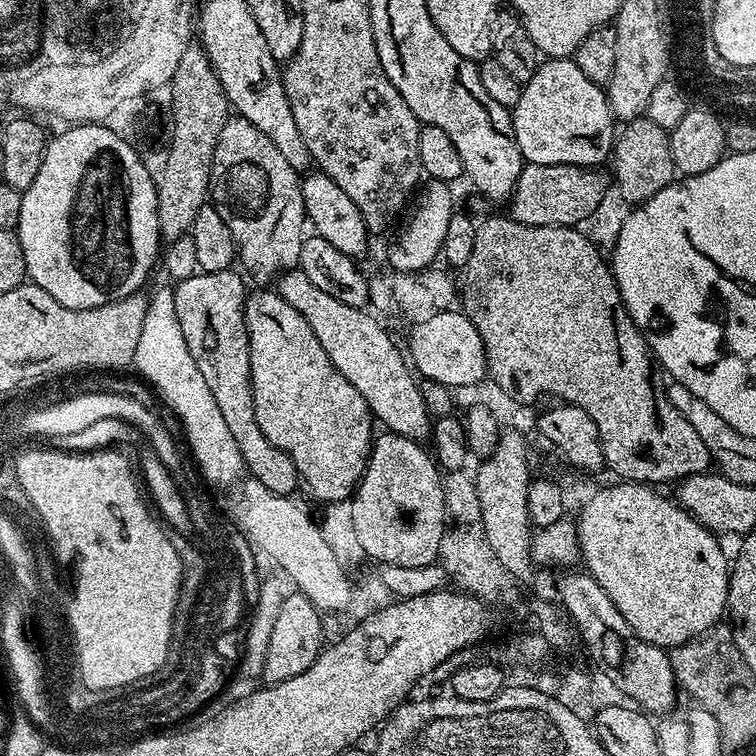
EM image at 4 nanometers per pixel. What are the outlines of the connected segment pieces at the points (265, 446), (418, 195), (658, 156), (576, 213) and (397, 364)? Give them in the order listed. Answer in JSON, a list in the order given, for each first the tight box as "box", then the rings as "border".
[{"box":[172,268,301,497],"border":[[[232,268],[221,272],[197,271],[196,275],[179,281],[172,288],[174,310],[178,313],[178,326],[182,326],[182,338],[186,338],[190,349],[190,358],[194,358],[202,379],[210,386],[210,394],[214,394],[214,402],[218,402],[226,427],[234,434],[247,475],[262,482],[266,490],[291,497],[296,484],[298,488],[301,483],[292,456],[286,454],[286,450],[278,450],[278,446],[262,434],[262,426],[258,426],[258,418],[254,418],[250,342],[244,317],[245,277],[237,272]]]},{"box":[388,179,456,272],"border":[[[427,179],[409,201],[408,207],[401,215],[401,219],[395,229],[396,236],[393,238],[388,250],[388,262],[394,268],[393,271],[418,272],[431,267],[439,257],[443,249],[447,223],[456,211],[454,205],[453,188],[445,180]]]},{"box":[610,114,677,206],"border":[[[644,114],[627,121],[619,129],[610,157],[611,175],[614,177],[615,191],[616,188],[620,191],[621,198],[628,206],[645,204],[650,198],[654,198],[654,194],[658,194],[658,190],[677,179],[674,158],[670,154],[669,135],[669,129],[658,126],[658,122],[650,122]]]},{"box":[507,163,610,226],"border":[[[525,163],[521,170],[521,176],[513,188],[512,195],[507,201],[507,211],[513,220],[522,222],[526,226],[573,226],[583,225],[583,220],[587,216],[592,216],[600,208],[600,203],[604,200],[608,188],[610,192],[610,180],[600,173],[599,167],[583,168],[582,166],[542,166],[541,164]]]},{"box":[274,266,434,442],"border":[[[298,266],[280,273],[275,281],[274,290],[279,296],[286,298],[286,302],[290,302],[290,306],[294,306],[294,310],[298,310],[298,314],[306,318],[306,322],[310,322],[310,330],[314,330],[314,338],[322,342],[322,350],[326,350],[330,362],[334,362],[338,374],[342,374],[342,378],[346,378],[346,382],[350,382],[350,386],[354,386],[354,390],[358,390],[358,394],[366,398],[366,406],[379,423],[380,420],[384,423],[383,427],[387,431],[397,432],[406,438],[421,442],[431,437],[434,420],[426,410],[426,402],[422,402],[422,390],[417,377],[401,345],[399,348],[392,341],[391,334],[371,316],[373,315],[371,311],[346,306],[346,302],[338,302],[338,298],[330,298],[330,294],[325,294],[319,286],[314,286],[314,282],[310,282],[310,278],[306,278],[306,274]]]}]

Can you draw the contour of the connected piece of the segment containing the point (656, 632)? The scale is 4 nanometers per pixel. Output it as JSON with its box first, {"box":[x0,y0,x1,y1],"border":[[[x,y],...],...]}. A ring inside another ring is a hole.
{"box":[575,482,730,650],"border":[[[612,482],[609,488],[600,488],[584,505],[580,508],[580,517],[575,517],[576,537],[579,542],[579,559],[584,560],[583,567],[588,575],[594,577],[598,582],[598,586],[602,586],[602,590],[606,590],[606,594],[610,594],[610,598],[614,602],[614,606],[618,606],[618,614],[622,614],[622,618],[626,618],[626,622],[630,622],[630,630],[634,630],[634,634],[638,634],[638,638],[642,638],[647,644],[653,644],[665,650],[677,648],[679,644],[690,642],[696,636],[708,631],[709,628],[715,628],[721,623],[720,615],[725,615],[728,606],[728,578],[730,575],[729,557],[724,557],[724,548],[719,544],[717,533],[712,532],[706,526],[699,524],[686,509],[677,504],[671,495],[663,496],[663,491],[657,490],[655,487],[642,484],[639,482]]]}

